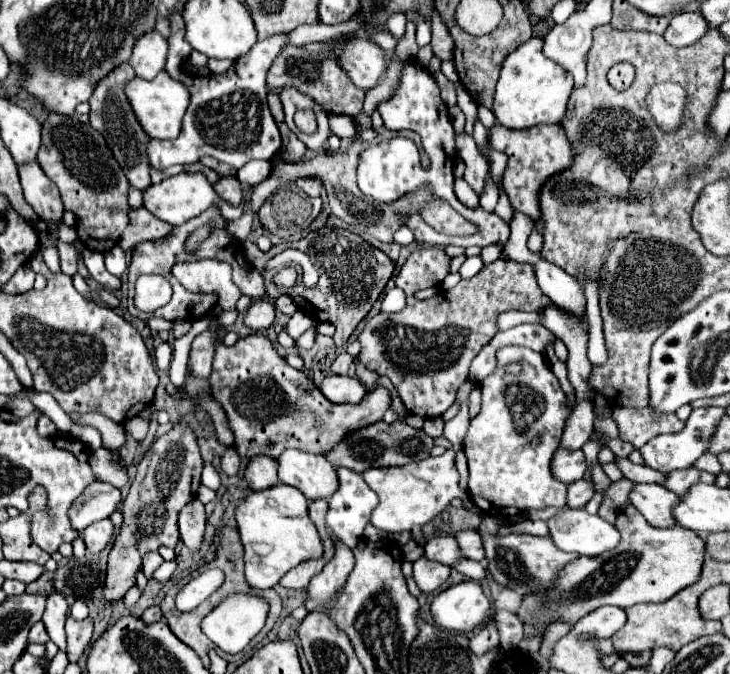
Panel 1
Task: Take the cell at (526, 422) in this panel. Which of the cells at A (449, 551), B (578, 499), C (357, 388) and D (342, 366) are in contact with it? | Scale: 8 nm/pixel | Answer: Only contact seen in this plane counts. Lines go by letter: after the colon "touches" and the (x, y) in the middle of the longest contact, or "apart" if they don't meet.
A: apart
B: touches (566, 494)
C: apart
D: apart

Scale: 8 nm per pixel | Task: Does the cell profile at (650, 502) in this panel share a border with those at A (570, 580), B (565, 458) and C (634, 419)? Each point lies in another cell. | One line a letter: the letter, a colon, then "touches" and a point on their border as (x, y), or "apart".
A: touches (645, 517)
B: apart
C: apart

